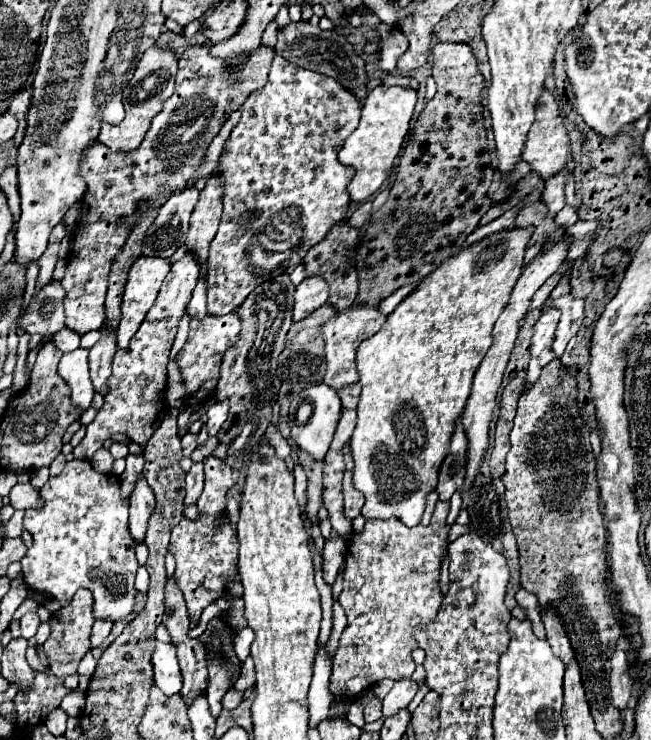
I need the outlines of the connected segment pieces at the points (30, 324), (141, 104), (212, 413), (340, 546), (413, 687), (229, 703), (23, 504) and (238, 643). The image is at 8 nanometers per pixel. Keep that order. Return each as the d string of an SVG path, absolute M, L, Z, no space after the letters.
M51 279L47 285L39 289L35 297L31 297L29 307L19 317L21 327L27 333L39 335L55 335L65 327L65 313L63 313L63 297L65 291L57 279Z
M161 47L147 49L143 53L143 57L139 59L139 63L137 63L133 79L123 89L125 119L119 125L103 123L101 125L101 133L99 133L99 141L103 145L107 145L111 151L121 151L121 153L135 151L141 145L141 141L143 141L143 137L145 137L145 133L147 133L147 129L151 125L153 115L157 111L161 111L163 101L173 93L175 73L177 73L177 57L171 51L165 51Z
M217 401L207 409L207 431L209 435L217 435L217 431L221 429L221 425L227 419L227 411L229 411L229 401Z
M325 539L325 545L323 545L323 577L329 585L333 585L335 577L337 577L337 571L343 563L343 557L345 557L345 541L343 539Z
M409 677L395 681L393 689L383 699L383 715L389 717L389 715L395 715L399 709L405 709L411 703L411 699L415 697L417 689L419 689L419 683Z
M231 687L223 697L223 709L235 709L241 701L243 701L243 691L237 691Z
M17 483L17 485L13 485L9 497L11 497L13 509L39 507L39 493L29 483Z
M249 627L241 629L235 633L235 639L233 639L233 647L235 647L235 655L237 659L243 663L249 655L249 647L251 647L251 641L253 641L253 631L249 631Z

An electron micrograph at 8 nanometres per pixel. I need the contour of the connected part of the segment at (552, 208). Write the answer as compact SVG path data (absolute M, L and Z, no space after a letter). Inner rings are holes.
M561 169L557 173L553 173L551 177L545 179L545 193L543 193L543 201L547 203L549 215L557 215L557 211L565 205L565 183L567 183L569 171Z

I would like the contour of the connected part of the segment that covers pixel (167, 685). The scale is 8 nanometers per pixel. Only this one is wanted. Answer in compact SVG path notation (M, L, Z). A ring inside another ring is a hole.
M157 641L153 649L153 681L165 695L175 695L181 691L181 671L171 643Z

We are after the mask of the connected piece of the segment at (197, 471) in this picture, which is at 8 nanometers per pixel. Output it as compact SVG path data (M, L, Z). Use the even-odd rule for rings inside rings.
M193 463L193 467L189 469L187 477L187 495L185 495L185 507L191 507L197 503L201 489L203 489L203 465L201 463Z

